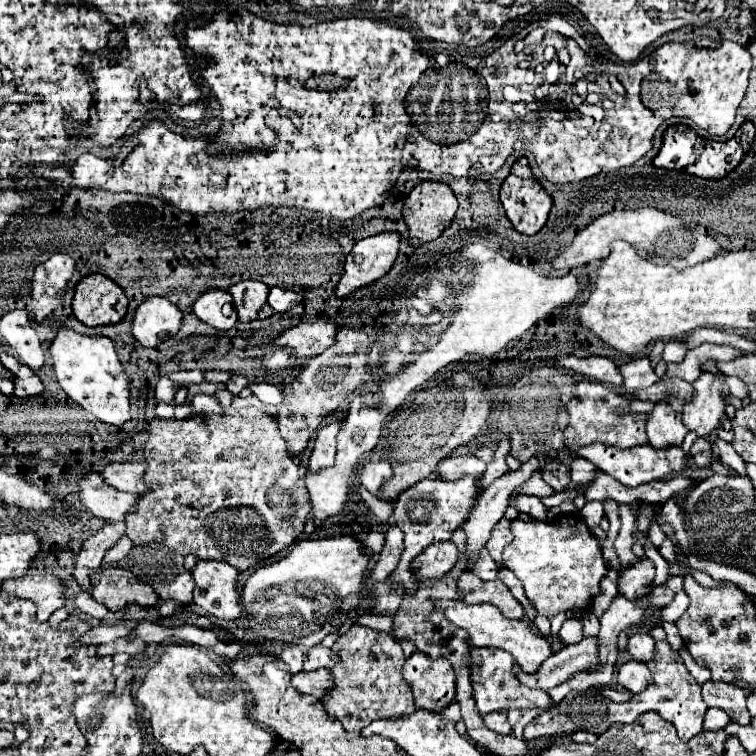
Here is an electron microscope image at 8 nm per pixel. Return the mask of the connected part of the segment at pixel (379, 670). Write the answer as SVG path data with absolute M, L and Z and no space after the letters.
M354 625L354 635L344 635L344 657L332 669L336 689L324 697L324 707L330 717L338 719L348 733L360 735L364 725L370 725L372 719L390 719L414 713L416 705L412 689L400 673L404 661L406 657L400 643L392 641L390 635L370 627Z

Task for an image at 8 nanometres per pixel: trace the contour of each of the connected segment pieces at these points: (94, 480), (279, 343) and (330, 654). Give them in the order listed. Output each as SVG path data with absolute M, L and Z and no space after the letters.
M88 473L86 479L80 481L80 491L84 507L100 519L122 521L128 513L136 511L138 495L114 489L104 483L100 473Z
M318 319L314 323L300 323L292 329L286 329L272 343L276 347L286 347L298 359L310 359L326 351L336 335L336 325L328 319Z
M316 645L308 651L308 657L304 661L304 669L306 671L316 671L316 669L332 669L336 665L336 661L340 661L340 657L332 651L326 649L322 645Z

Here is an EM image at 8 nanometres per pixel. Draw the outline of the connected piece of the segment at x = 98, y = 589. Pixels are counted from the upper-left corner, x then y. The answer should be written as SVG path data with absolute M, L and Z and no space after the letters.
M108 567L108 571L100 571L92 575L92 583L94 587L90 589L94 599L98 603L104 603L110 611L122 611L126 605L136 603L140 607L156 607L160 603L160 597L156 597L156 591L152 587L148 587L144 581L140 581L132 571L128 569L120 569L120 567Z

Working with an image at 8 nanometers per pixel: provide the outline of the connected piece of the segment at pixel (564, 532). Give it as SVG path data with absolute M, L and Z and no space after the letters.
M564 515L552 523L512 521L513 541L504 549L504 565L514 571L526 589L526 597L540 615L552 619L568 609L588 609L600 593L600 581L608 573L598 541L578 515Z

